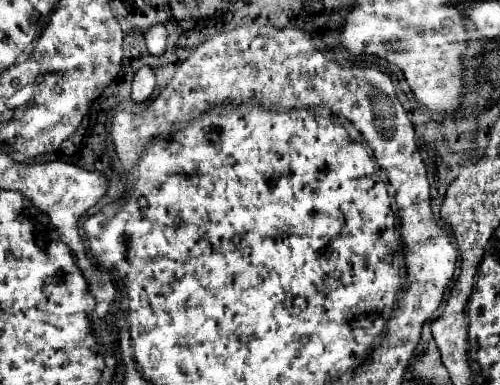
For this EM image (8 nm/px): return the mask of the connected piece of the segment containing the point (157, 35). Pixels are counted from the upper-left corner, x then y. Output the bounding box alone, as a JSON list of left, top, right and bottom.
[144,25,168,55]

